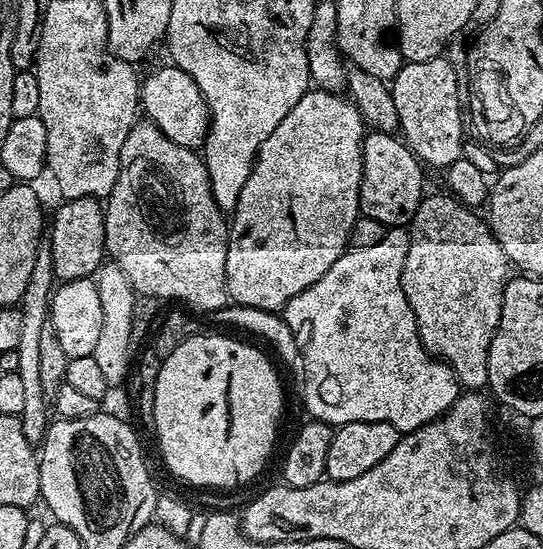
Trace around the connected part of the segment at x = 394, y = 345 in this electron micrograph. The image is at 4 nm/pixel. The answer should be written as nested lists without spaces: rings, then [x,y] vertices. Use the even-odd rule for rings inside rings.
[[[390,228],[385,231],[382,242],[375,246],[362,248],[349,247],[314,286],[302,290],[302,294],[294,294],[290,302],[284,305],[282,315],[290,330],[299,333],[301,327],[308,328],[308,333],[302,336],[302,365],[304,364],[304,404],[308,407],[308,416],[313,420],[320,420],[323,424],[339,426],[350,422],[386,422],[394,426],[396,431],[403,434],[413,432],[422,426],[426,426],[432,420],[439,420],[444,413],[454,406],[454,402],[462,395],[460,379],[454,374],[454,370],[443,360],[431,356],[424,348],[422,338],[418,334],[418,326],[414,318],[414,310],[410,310],[410,302],[406,302],[406,294],[402,290],[402,270],[406,266],[406,254],[408,253],[408,232],[404,228]]]

